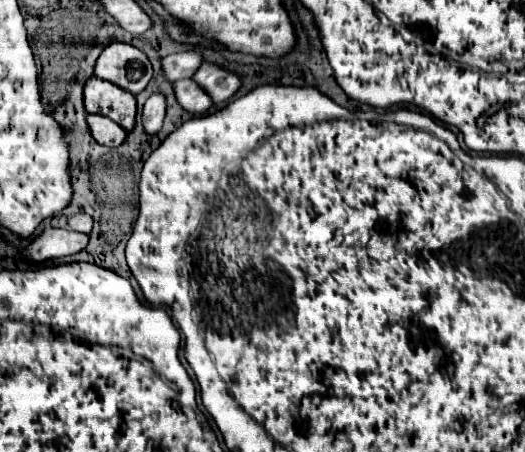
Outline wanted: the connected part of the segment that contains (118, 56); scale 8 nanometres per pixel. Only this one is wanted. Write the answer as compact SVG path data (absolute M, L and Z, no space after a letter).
M111 42L99 54L93 74L131 94L139 94L151 80L153 68L143 50L125 42Z

